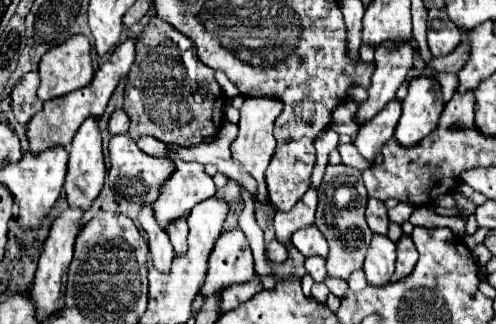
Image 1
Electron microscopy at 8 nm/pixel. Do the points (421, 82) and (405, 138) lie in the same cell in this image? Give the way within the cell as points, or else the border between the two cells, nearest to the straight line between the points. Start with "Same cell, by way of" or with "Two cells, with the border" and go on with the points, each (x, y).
Same cell, by way of (413, 111)

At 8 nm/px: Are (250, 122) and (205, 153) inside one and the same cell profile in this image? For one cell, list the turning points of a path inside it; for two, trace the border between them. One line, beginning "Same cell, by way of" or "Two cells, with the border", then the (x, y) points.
Two cells, with the border (237, 125), (238, 135), (233, 143), (231, 143), (230, 150), (233, 159), (237, 160), (238, 164), (241, 164), (242, 170), (249, 172)

